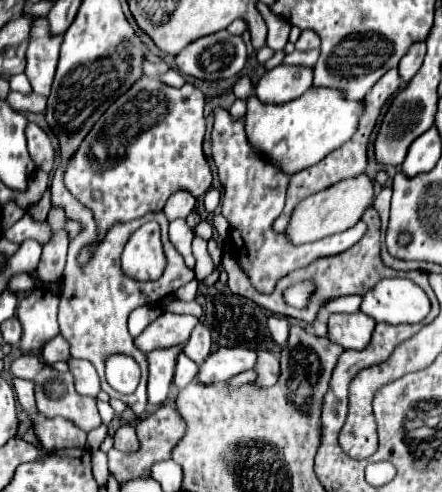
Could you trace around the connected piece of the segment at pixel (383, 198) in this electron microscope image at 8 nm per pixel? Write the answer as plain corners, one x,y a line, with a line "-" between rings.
385,186
377,196
375,196
375,202
373,202
373,206
375,206
375,210
379,212
379,216
385,220
389,220
389,204
391,204
391,188
389,186

